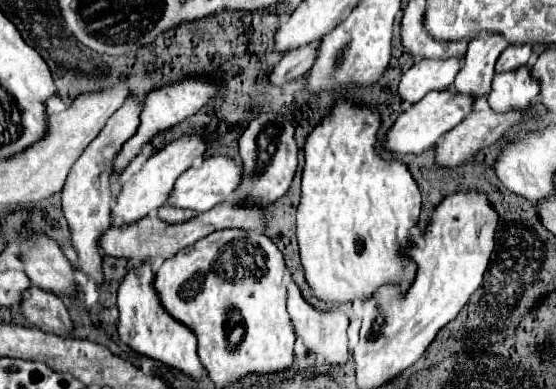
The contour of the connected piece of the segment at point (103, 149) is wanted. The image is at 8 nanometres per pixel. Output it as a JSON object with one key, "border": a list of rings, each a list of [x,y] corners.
{"border":[[[128,97],[126,103],[106,121],[104,129],[98,133],[94,141],[90,141],[88,149],[78,157],[78,161],[72,165],[66,185],[62,187],[62,213],[68,221],[70,235],[72,235],[72,247],[80,261],[80,271],[88,275],[98,287],[104,283],[102,273],[102,261],[104,253],[98,245],[102,233],[110,227],[110,207],[112,207],[112,195],[110,195],[110,175],[114,171],[114,157],[118,149],[138,131],[140,125],[140,103],[134,97]]]}

